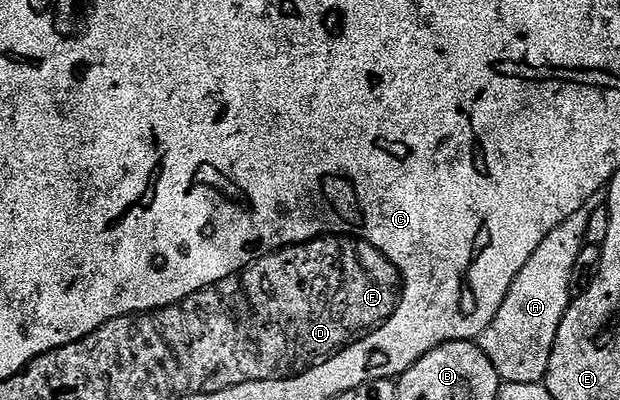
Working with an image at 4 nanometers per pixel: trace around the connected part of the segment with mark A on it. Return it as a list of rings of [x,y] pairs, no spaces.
[[[581,213],[570,217],[549,233],[546,241],[538,245],[530,261],[521,269],[519,277],[513,281],[494,321],[484,332],[484,352],[504,383],[543,384],[547,380],[558,329],[573,294],[572,277],[579,253],[585,245],[587,221],[587,214]]]

